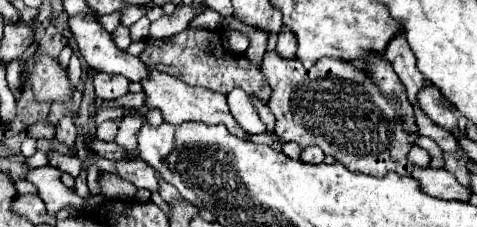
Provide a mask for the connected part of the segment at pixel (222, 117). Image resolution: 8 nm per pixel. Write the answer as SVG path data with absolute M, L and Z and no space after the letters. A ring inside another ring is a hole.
M152 68L152 76L148 80L142 80L140 84L142 84L142 90L148 96L146 106L148 108L160 108L166 122L182 124L182 122L192 120L192 122L206 122L206 124L224 124L234 136L238 136L242 140L250 138L250 134L232 116L232 112L228 108L228 102L226 102L226 94L218 94L218 92L204 90L204 88L192 88L192 86L184 84L182 80L176 80L174 76L158 72L156 68Z

